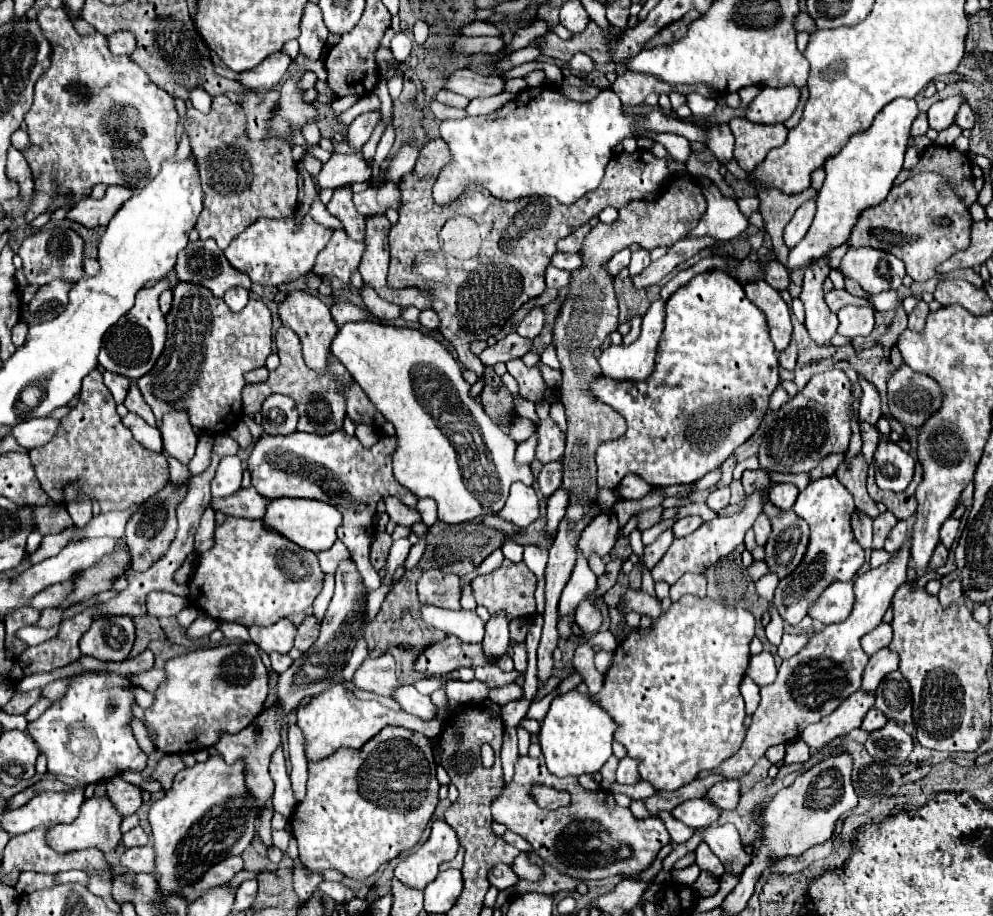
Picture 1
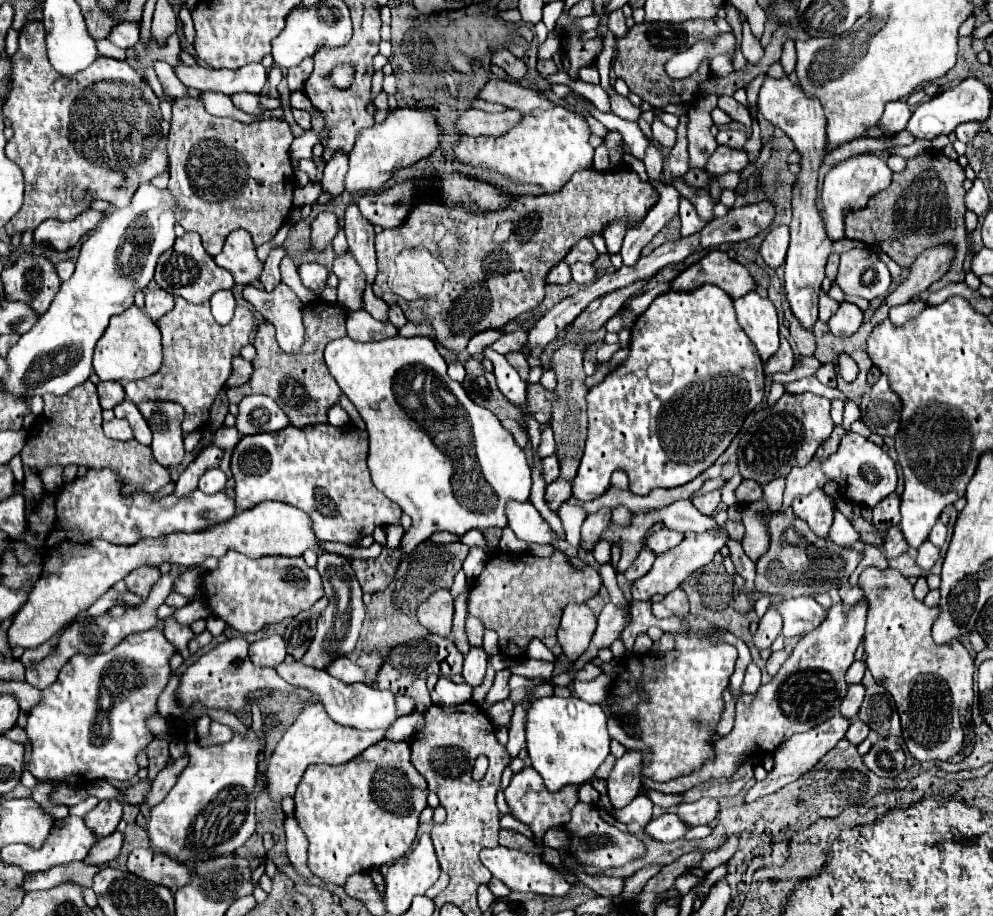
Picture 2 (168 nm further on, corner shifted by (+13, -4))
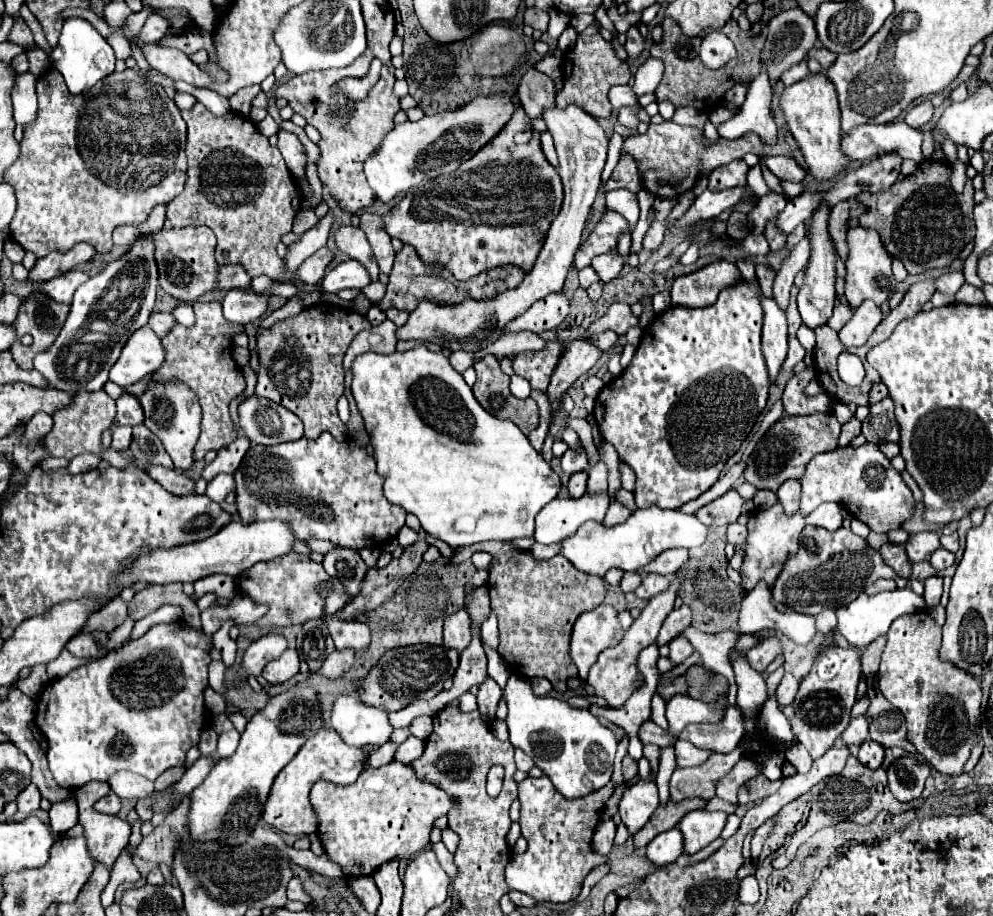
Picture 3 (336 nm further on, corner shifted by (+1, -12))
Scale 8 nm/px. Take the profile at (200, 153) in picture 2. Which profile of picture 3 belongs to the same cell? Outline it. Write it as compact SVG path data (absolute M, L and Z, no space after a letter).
M197 102L191 110L183 110L181 114L187 122L187 182L185 190L167 204L167 218L175 228L209 226L217 236L217 264L245 264L253 278L267 274L277 280L283 278L285 284L293 284L293 276L277 256L277 244L281 244L281 238L291 232L303 196L279 148L271 146L267 136L263 136L249 118L235 112L217 118Z

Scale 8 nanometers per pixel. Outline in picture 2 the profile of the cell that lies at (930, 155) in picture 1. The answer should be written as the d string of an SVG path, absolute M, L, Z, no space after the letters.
M925 150L923 154L909 158L903 172L893 174L889 188L871 198L871 202L845 216L845 236L861 240L865 244L877 244L893 262L903 268L909 268L917 256L937 244L953 244L955 258L947 274L933 283L929 291L941 290L951 282L963 282L963 258L967 252L967 234L965 234L965 170L959 162L949 160L941 150Z

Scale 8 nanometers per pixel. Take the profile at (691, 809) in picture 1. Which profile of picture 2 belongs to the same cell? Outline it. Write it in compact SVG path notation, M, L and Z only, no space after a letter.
M661 814L659 818L653 818L647 826L645 832L659 842L675 842L685 836L689 828L679 820L677 814Z

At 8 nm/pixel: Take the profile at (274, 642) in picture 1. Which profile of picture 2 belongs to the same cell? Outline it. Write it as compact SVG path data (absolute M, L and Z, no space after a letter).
M271 634L271 636L267 636L263 640L257 640L257 642L251 644L249 656L251 656L251 662L255 666L271 666L271 668L275 668L287 656L285 642L283 642L281 636Z

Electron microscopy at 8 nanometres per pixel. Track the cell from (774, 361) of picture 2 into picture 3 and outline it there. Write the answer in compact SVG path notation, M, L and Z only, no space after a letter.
M791 336L789 338L789 354L787 354L787 358L785 358L785 362L783 362L783 370L785 372L791 372L793 368L795 368L795 364L799 364L801 360L803 360L803 356L805 356L805 350L803 350L803 346L799 344L799 340L795 338L795 336Z

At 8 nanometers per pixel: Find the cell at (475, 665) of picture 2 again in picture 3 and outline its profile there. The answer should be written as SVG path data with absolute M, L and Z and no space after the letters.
M487 676L487 680L483 684L479 684L479 692L477 692L479 712L481 712L481 716L485 716L485 722L491 722L495 718L499 698L501 698L501 688L497 686L497 682L491 676Z

